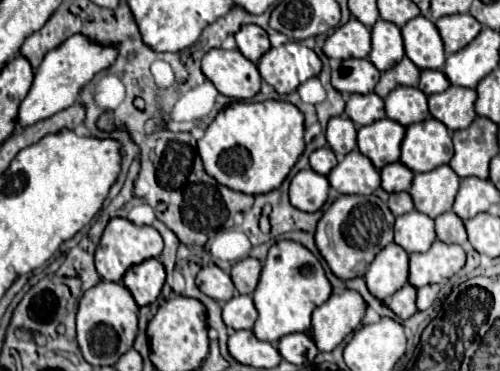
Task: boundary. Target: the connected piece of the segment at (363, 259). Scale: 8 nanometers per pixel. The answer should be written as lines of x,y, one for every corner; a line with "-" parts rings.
346,194
340,196
330,204
316,228
316,246
320,254
326,258
328,266
340,280
364,276
374,256
392,242
394,216
386,202
378,196
360,196
360,194

